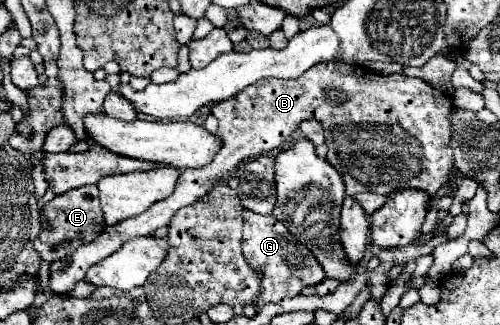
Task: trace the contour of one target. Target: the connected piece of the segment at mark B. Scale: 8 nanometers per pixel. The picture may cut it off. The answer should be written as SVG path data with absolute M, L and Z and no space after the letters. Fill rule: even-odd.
M332 60L328 64L314 64L300 78L280 80L264 78L248 86L236 98L218 102L212 106L212 114L218 118L218 138L222 142L216 158L196 170L182 170L176 190L150 206L136 218L108 226L94 242L80 246L70 256L52 262L50 288L52 292L66 292L80 282L86 270L116 252L124 240L148 236L156 228L166 226L170 218L184 206L200 200L212 186L218 184L232 168L246 158L256 158L264 152L278 150L286 138L296 130L302 120L316 118L322 122L328 144L328 162L342 174L346 194L356 196L360 192L374 192L388 196L402 188L420 188L434 194L448 182L454 170L452 158L452 128L450 128L452 100L442 92L436 92L420 78L408 78L404 74L382 76L370 72L364 66L340 64ZM332 84L346 94L346 104L332 104L324 98L324 88Z

